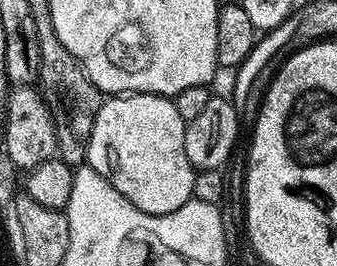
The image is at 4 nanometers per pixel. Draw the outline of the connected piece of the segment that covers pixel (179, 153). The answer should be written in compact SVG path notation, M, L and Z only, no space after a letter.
M124 93L114 97L104 98L101 109L97 113L97 121L93 121L93 133L89 137L89 141L85 145L85 163L88 168L96 171L102 177L112 183L117 189L137 209L143 210L147 214L165 214L173 213L173 209L181 209L181 205L185 205L192 199L194 193L194 179L196 177L196 168L192 167L189 157L185 157L185 129L187 124L181 117L181 113L177 113L174 102L166 95L149 95L146 93Z

